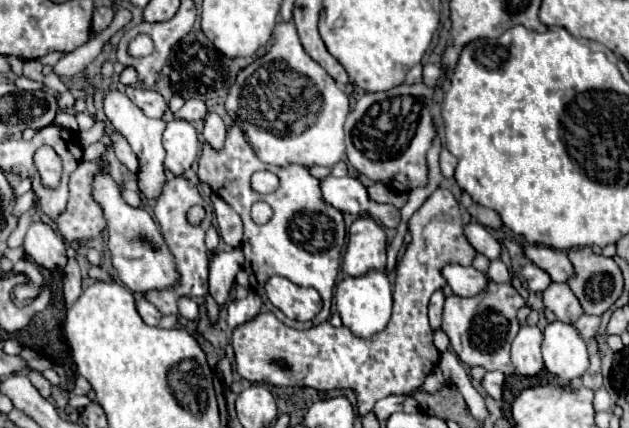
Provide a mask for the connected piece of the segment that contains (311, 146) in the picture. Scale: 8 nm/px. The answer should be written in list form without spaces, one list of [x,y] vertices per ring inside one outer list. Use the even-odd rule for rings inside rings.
[[[279,22],[275,26],[273,36],[275,36],[275,44],[271,46],[271,50],[263,58],[255,60],[251,66],[239,72],[235,84],[227,94],[225,112],[235,124],[239,120],[247,142],[251,144],[251,148],[255,150],[261,162],[273,164],[273,166],[289,166],[289,164],[313,166],[315,164],[315,166],[331,168],[345,156],[343,124],[349,114],[349,98],[335,84],[335,80],[303,50],[293,22]]]

